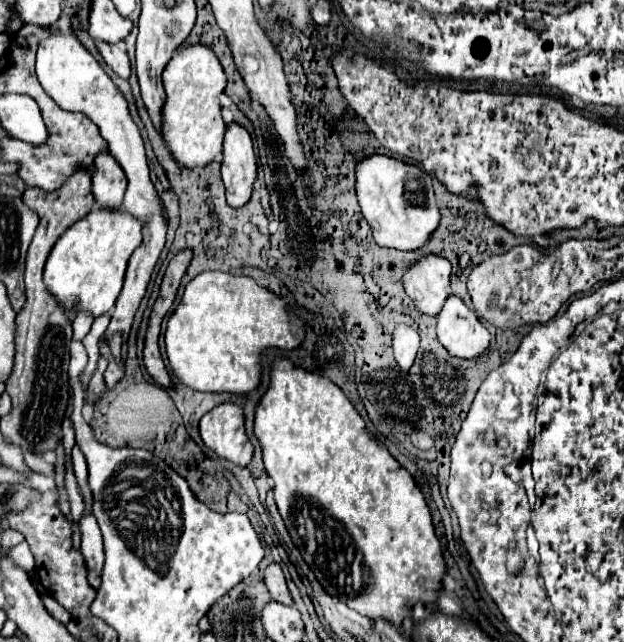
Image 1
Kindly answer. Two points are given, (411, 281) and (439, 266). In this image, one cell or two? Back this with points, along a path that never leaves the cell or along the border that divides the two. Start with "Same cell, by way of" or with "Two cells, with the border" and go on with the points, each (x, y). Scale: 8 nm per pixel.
Same cell, by way of (425, 272)

